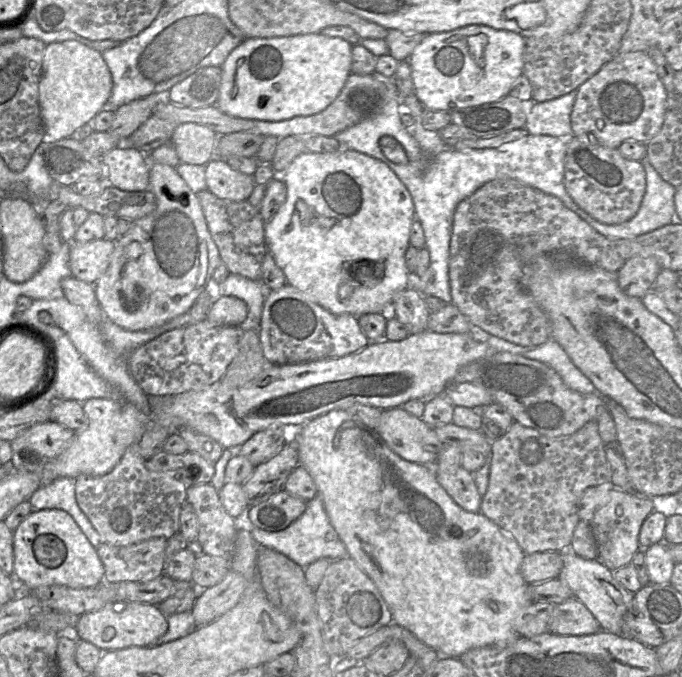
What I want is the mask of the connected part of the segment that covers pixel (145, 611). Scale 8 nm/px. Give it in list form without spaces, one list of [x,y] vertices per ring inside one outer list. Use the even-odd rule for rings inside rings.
[[[121,601],[106,605],[100,610],[91,611],[75,619],[73,635],[78,640],[86,640],[102,651],[117,650],[132,646],[147,647],[158,644],[158,640],[167,632],[166,615],[154,604],[137,601]]]

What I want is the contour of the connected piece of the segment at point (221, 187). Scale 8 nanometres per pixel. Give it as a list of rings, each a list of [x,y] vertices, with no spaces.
[[[214,157],[205,166],[206,189],[220,199],[246,201],[255,187],[253,176],[233,169],[226,161]]]

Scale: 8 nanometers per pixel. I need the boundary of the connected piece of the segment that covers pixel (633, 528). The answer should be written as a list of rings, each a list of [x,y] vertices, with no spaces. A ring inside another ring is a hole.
[[[610,485],[608,503],[594,513],[590,522],[598,549],[597,559],[611,571],[630,564],[640,550],[639,534],[642,524],[654,510],[652,498],[625,492]]]

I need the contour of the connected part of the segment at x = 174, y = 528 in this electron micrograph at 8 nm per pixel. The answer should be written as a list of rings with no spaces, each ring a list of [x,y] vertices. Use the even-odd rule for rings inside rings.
[[[139,442],[130,445],[114,469],[99,477],[75,478],[76,500],[99,533],[102,542],[127,546],[151,538],[169,539],[179,533],[180,513],[187,503],[187,486],[165,472],[150,471],[140,454]]]

